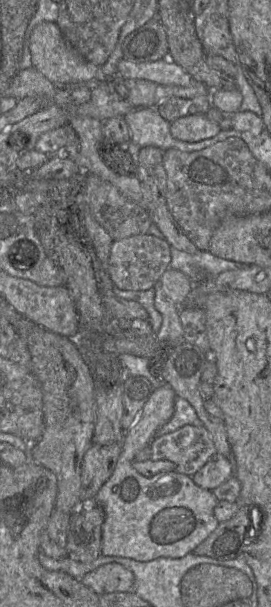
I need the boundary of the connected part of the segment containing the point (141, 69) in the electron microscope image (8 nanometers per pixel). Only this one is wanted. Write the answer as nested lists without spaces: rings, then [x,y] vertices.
[[[123,58],[117,66],[117,75],[125,79],[143,79],[163,85],[189,86],[195,80],[170,58],[153,62],[134,62]]]

